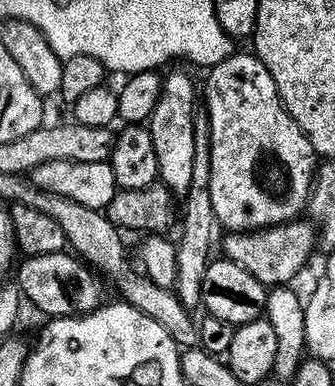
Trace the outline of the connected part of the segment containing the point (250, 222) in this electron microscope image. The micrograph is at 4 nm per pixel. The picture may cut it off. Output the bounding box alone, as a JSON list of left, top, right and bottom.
[210,53,317,233]

